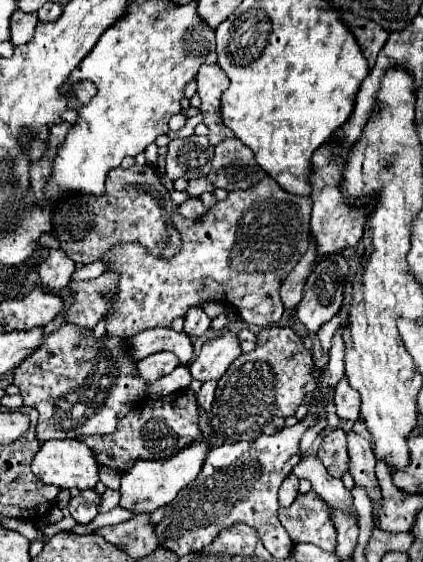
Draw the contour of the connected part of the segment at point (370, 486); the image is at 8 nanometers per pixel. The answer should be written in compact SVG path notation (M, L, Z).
M347 432L347 446L349 446L349 474L355 480L355 486L361 486L367 490L369 500L373 504L373 516L375 516L375 524L379 524L379 510L383 504L383 496L381 496L381 486L379 480L375 476L375 456L371 450L371 444L361 438L355 432Z

